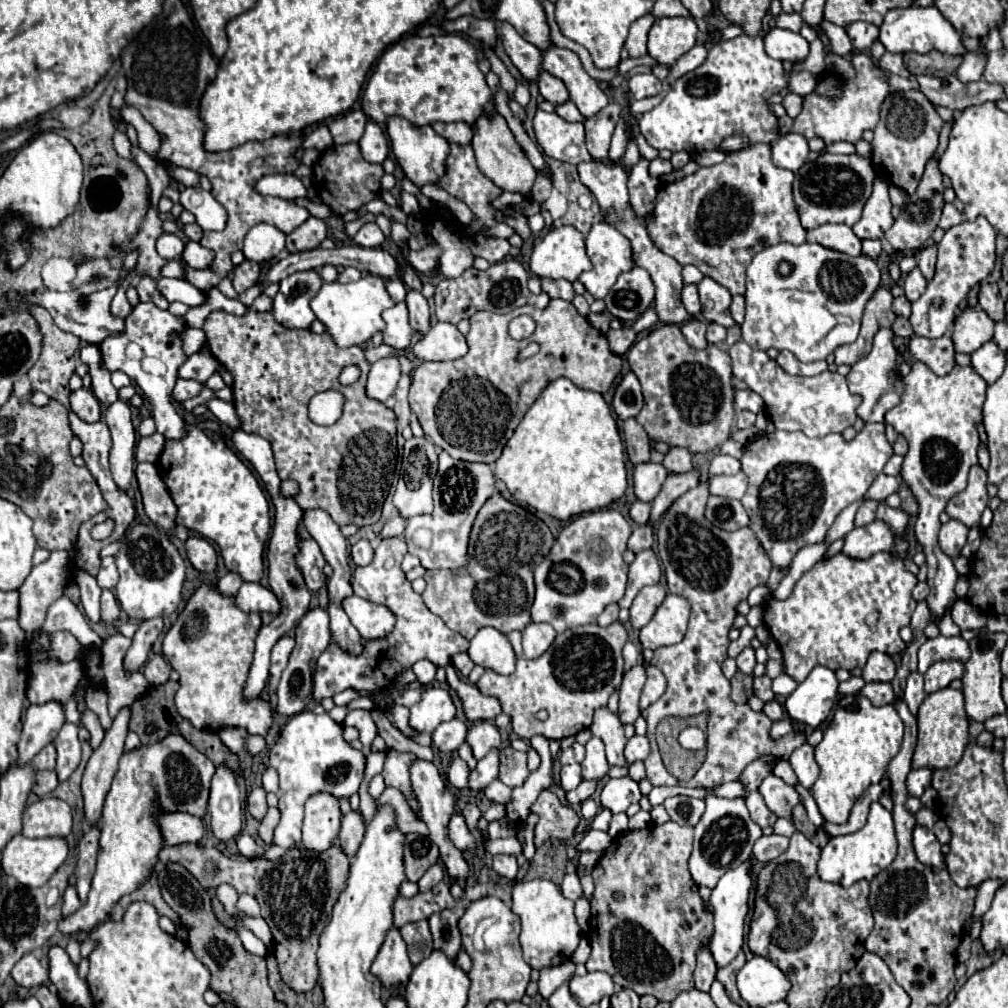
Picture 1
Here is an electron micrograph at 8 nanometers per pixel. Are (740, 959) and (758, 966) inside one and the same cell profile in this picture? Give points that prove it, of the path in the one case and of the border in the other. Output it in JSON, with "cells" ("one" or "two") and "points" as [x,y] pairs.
{"cells":"two","points":[[745,1004],[745,1001],[740,997],[737,988],[737,974],[738,971],[740,971],[740,969],[746,964],[747,961]]}

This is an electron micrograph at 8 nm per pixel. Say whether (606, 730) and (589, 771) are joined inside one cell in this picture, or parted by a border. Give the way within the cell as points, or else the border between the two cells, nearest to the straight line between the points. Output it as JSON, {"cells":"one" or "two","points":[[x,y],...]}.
{"cells":"two","points":[[593,736],[599,737],[603,741],[603,746],[605,746],[605,754],[610,766]]}

